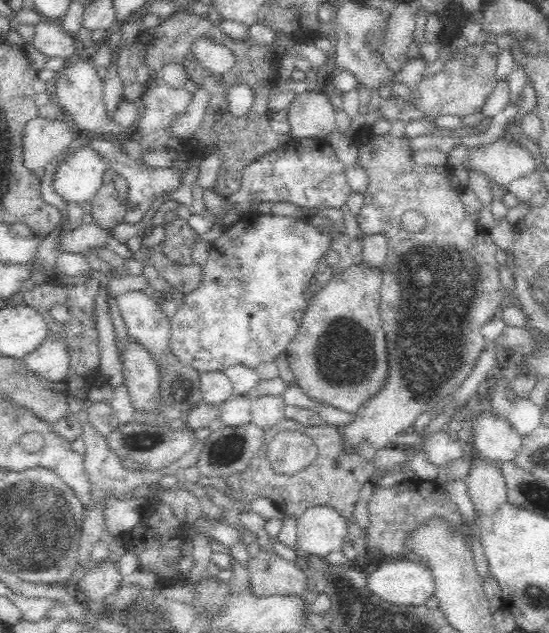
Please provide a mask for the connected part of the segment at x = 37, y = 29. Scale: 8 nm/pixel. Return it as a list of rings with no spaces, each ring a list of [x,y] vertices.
[[[42,20],[33,24],[31,44],[45,56],[62,58],[66,61],[75,60],[79,56],[74,44],[74,38],[56,24],[56,21]]]

